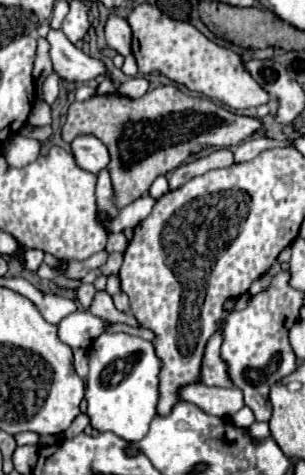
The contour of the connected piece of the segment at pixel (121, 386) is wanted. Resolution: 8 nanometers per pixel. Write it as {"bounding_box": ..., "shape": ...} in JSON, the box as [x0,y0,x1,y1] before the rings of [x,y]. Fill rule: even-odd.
{"bounding_box":[85,332,161,442],"shape":[[[107,332],[99,336],[99,340],[95,340],[89,348],[89,390],[85,398],[89,402],[87,414],[91,418],[91,426],[99,432],[113,432],[127,442],[141,440],[147,434],[149,424],[157,412],[155,408],[159,400],[159,370],[161,360],[155,354],[153,342],[125,332]],[[135,354],[141,356],[141,364],[135,364],[129,374],[123,374],[123,368],[117,368],[115,364],[121,362],[123,366],[123,362],[133,358]]]}

